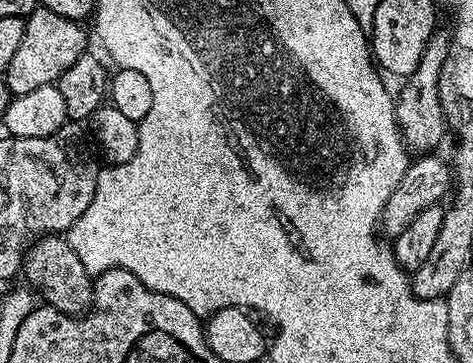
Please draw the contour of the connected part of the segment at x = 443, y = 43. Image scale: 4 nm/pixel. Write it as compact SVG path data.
M437 30L432 33L430 42L426 42L426 50L422 50L422 62L418 62L418 70L410 74L403 81L400 93L395 93L396 121L400 127L400 133L404 144L416 154L432 154L436 147L444 140L444 132L449 131L447 120L444 119L442 102L438 94L438 82L442 74L442 66L446 66L446 58L452 41L449 33Z

